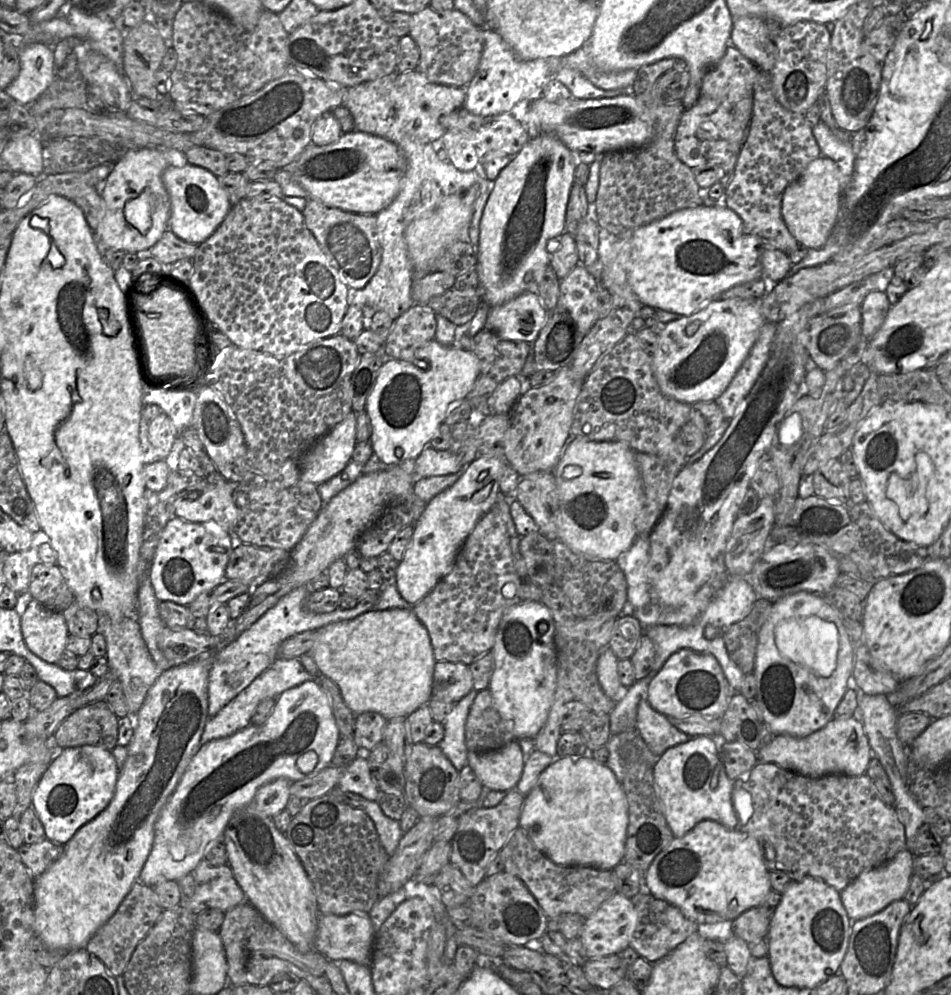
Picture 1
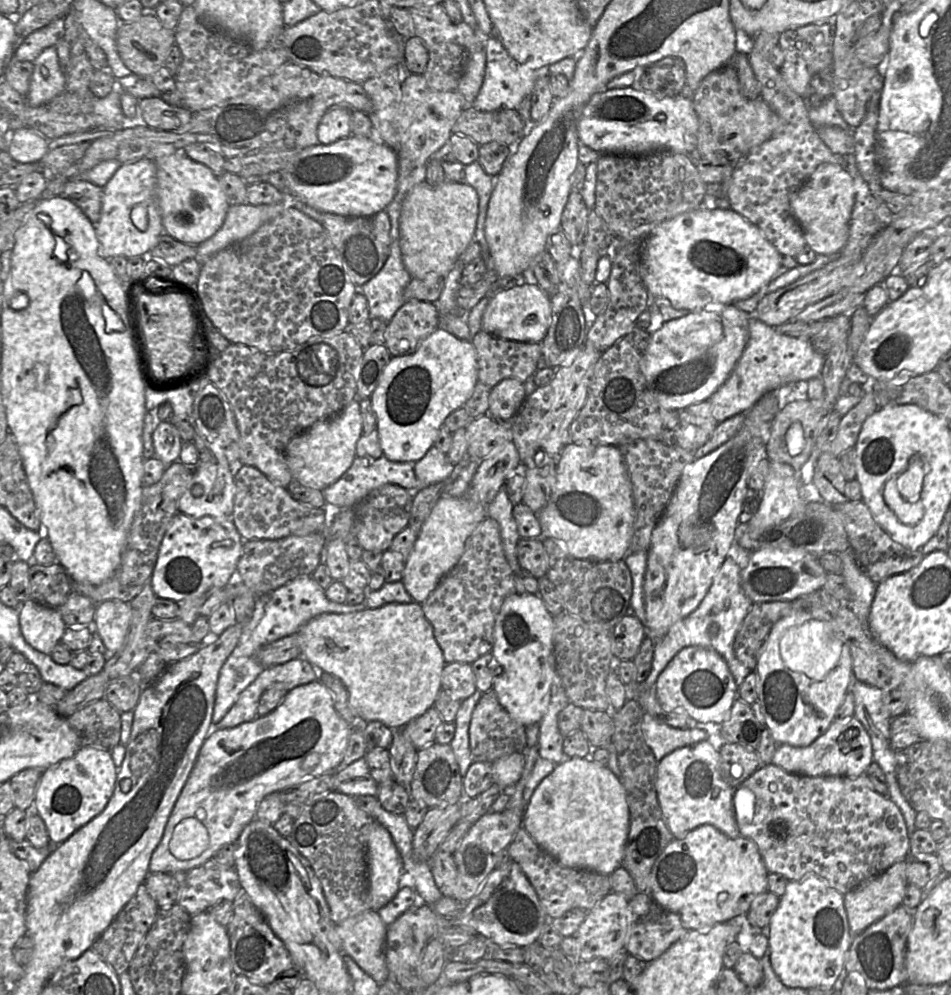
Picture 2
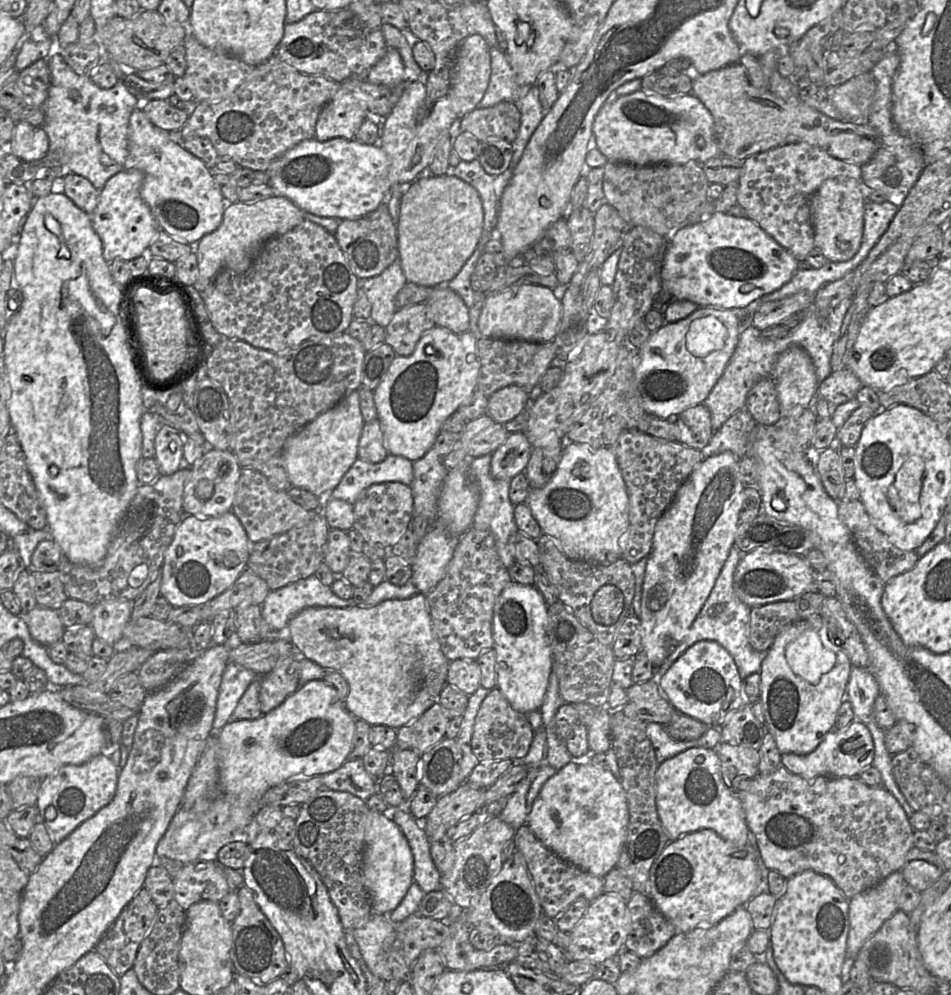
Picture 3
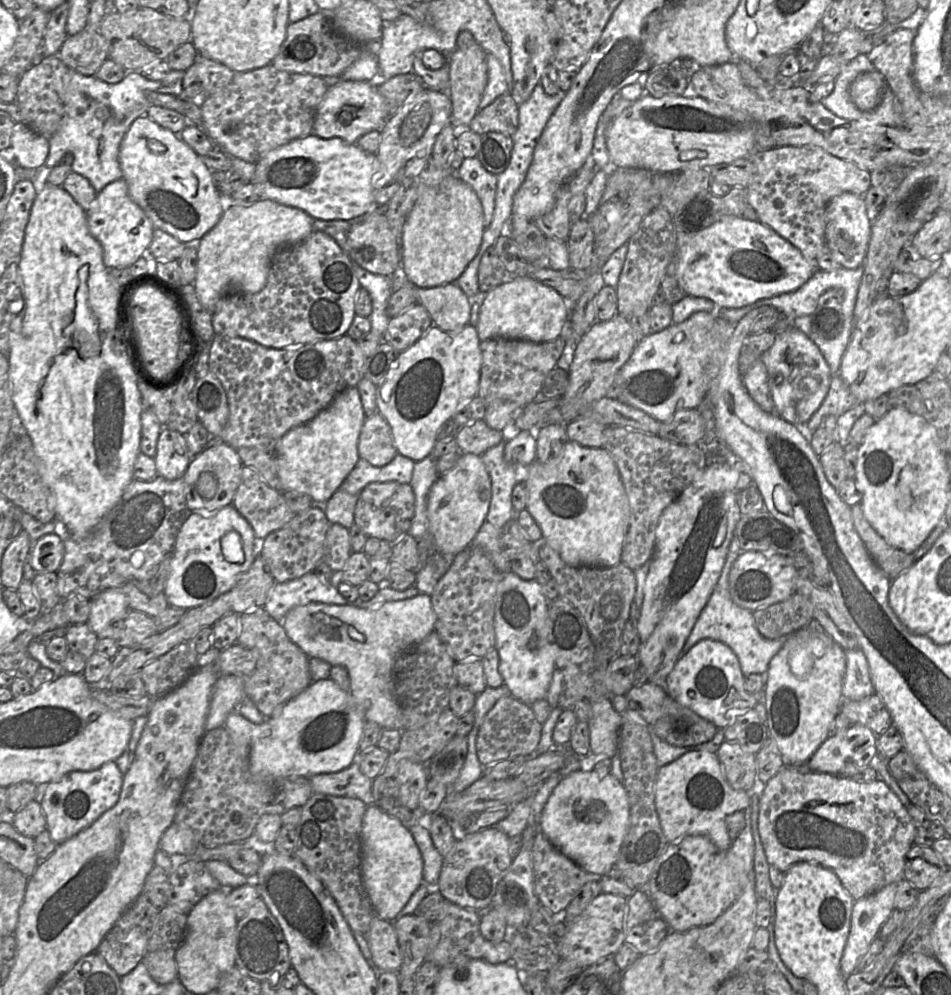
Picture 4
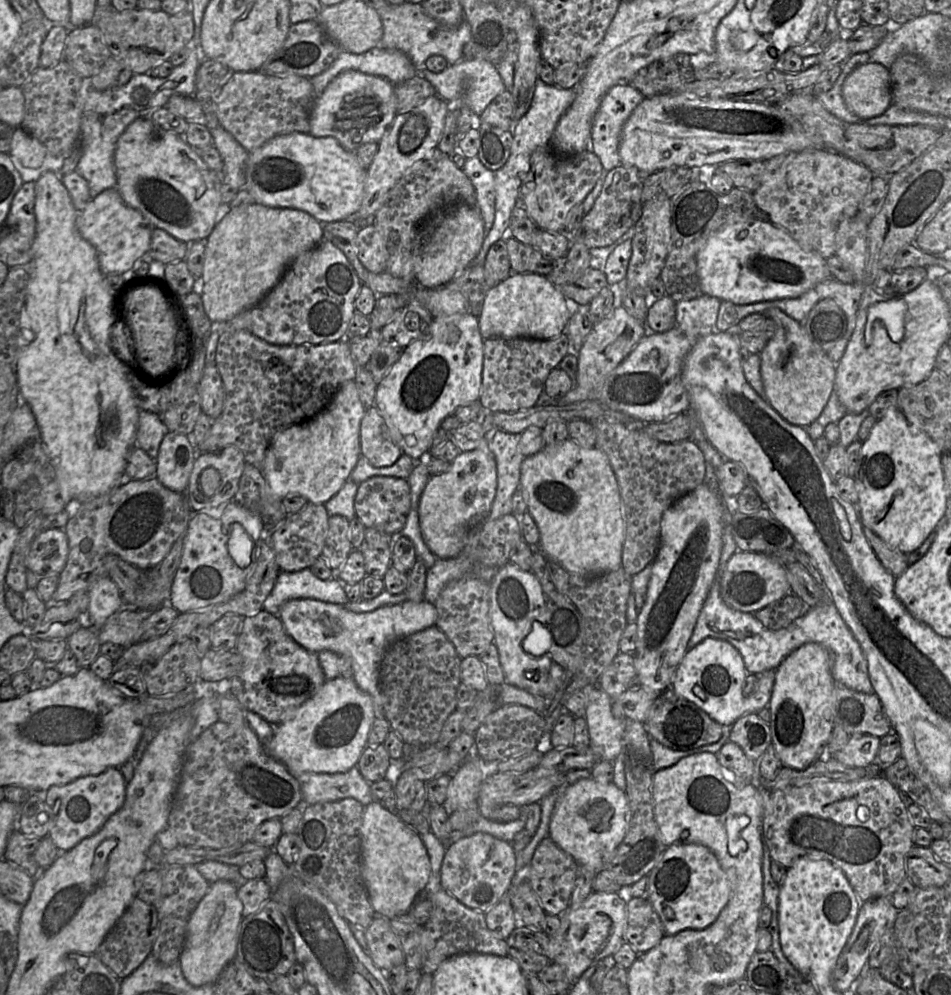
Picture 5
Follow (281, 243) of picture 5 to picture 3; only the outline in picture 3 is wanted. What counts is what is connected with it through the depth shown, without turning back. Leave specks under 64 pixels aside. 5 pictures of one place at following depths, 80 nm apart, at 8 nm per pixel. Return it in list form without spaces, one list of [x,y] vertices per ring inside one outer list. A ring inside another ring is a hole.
[[[274,195],[256,202],[228,203],[220,226],[193,247],[197,255],[198,279],[193,285],[203,292],[223,269],[245,272],[261,246],[271,237],[284,234],[305,220],[303,211],[289,199]]]

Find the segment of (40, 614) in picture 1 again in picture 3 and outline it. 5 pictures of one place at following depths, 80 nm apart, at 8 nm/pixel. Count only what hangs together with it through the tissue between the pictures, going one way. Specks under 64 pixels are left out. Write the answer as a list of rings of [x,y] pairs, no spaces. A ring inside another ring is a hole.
[[[36,606],[33,610],[20,614],[28,625],[32,638],[45,647],[49,647],[63,637],[65,627],[58,609]]]

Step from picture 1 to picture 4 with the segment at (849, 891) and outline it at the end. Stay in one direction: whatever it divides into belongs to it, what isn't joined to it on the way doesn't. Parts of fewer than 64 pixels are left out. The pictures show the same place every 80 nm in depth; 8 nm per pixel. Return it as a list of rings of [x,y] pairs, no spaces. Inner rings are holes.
[[[892,883],[854,902],[848,939],[840,960],[844,977],[855,972],[858,960],[879,936],[881,927],[895,910],[898,883]]]

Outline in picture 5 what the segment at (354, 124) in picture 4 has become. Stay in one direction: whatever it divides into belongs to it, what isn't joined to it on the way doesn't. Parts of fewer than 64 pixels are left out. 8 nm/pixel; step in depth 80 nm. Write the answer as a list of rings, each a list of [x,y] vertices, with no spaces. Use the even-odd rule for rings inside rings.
[[[348,70],[335,77],[316,99],[310,113],[310,131],[314,137],[334,137],[340,145],[350,151],[369,142],[378,143],[397,115],[394,85],[379,76]]]

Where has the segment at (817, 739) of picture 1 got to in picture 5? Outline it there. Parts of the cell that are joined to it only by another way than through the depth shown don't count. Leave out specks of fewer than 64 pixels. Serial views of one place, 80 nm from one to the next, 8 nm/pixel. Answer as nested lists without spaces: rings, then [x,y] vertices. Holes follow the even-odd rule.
[[[869,734],[850,735],[846,746],[831,757],[852,768],[867,768],[877,761],[880,738]]]

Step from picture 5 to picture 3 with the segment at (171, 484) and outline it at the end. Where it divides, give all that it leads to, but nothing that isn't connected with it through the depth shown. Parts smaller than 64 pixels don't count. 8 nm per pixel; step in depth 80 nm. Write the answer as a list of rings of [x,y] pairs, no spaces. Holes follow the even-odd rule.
[[[164,425],[155,437],[154,458],[160,475],[171,475],[185,465],[183,458],[184,435],[180,431]]]

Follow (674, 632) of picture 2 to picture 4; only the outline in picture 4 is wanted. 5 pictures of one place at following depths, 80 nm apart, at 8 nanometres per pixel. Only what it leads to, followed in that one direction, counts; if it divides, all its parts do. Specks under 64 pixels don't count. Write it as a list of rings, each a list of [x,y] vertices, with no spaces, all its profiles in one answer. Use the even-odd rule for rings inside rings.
[[[734,535],[729,546],[721,575],[706,606],[702,610],[690,636],[683,647],[683,654],[687,653],[697,642],[702,639],[718,640],[727,644],[736,653],[744,676],[748,676],[753,673],[765,675],[771,659],[782,648],[786,638],[770,640],[763,637],[755,625],[753,612],[740,607],[732,600],[729,591],[729,574],[734,562],[741,553],[742,550],[739,540]]]

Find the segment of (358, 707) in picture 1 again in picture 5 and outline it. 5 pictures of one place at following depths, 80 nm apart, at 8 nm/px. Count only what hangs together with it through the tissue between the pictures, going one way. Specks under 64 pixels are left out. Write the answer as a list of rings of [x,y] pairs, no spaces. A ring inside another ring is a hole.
[[[294,599],[282,605],[279,618],[291,638],[306,650],[314,653],[330,650],[339,656],[350,657],[355,683],[359,689],[371,696],[376,718],[383,718],[385,716],[379,667],[385,651],[395,640],[436,625],[437,609],[427,600],[421,602],[405,600],[371,612],[356,613],[344,605],[316,599]]]

